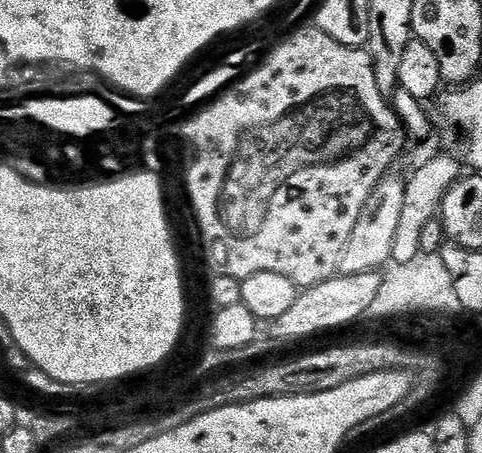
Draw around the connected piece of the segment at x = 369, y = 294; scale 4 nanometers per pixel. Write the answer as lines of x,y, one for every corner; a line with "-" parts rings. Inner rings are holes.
381,271
365,272
352,276
337,275
330,280
320,282
316,286
299,291
296,302
280,318
269,321
270,336
280,343
286,344
289,340
306,340
309,336
318,336
321,332
334,332
337,328
346,328
359,319
365,317
368,306
380,294
384,276

